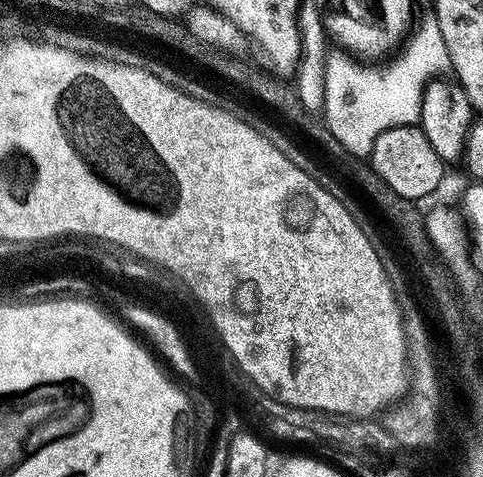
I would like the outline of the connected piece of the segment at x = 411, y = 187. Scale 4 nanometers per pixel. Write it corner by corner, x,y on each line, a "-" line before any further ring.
420,125
396,126
383,132
375,140
367,155
367,161
374,172
398,194
399,197
420,200
433,194
445,178
446,163
431,148
431,140
421,131

